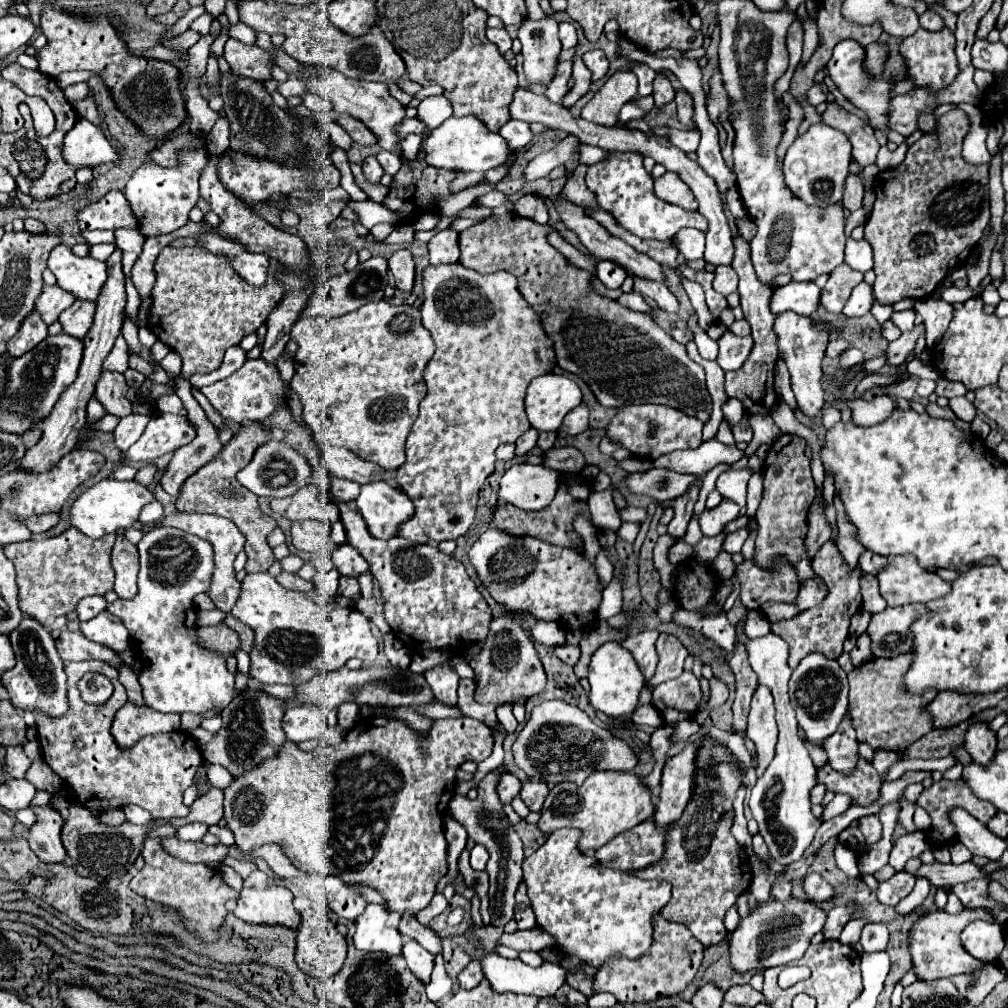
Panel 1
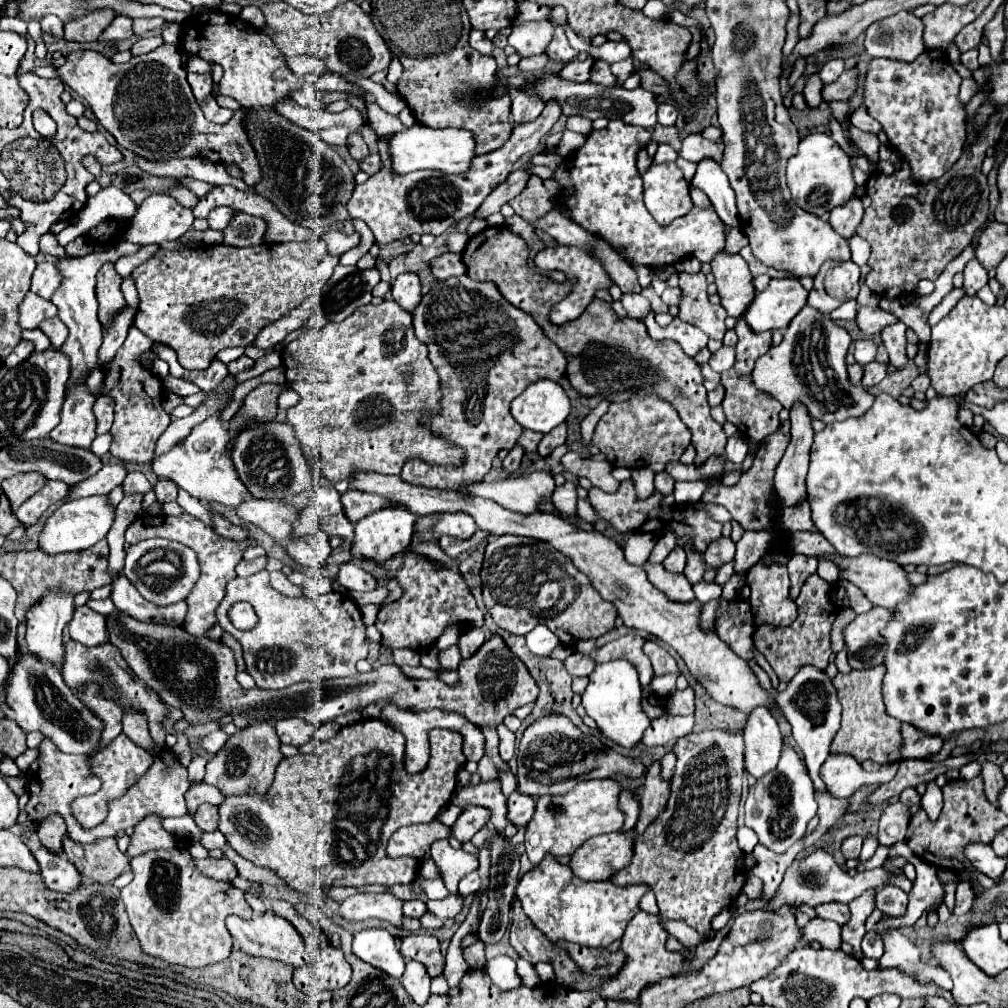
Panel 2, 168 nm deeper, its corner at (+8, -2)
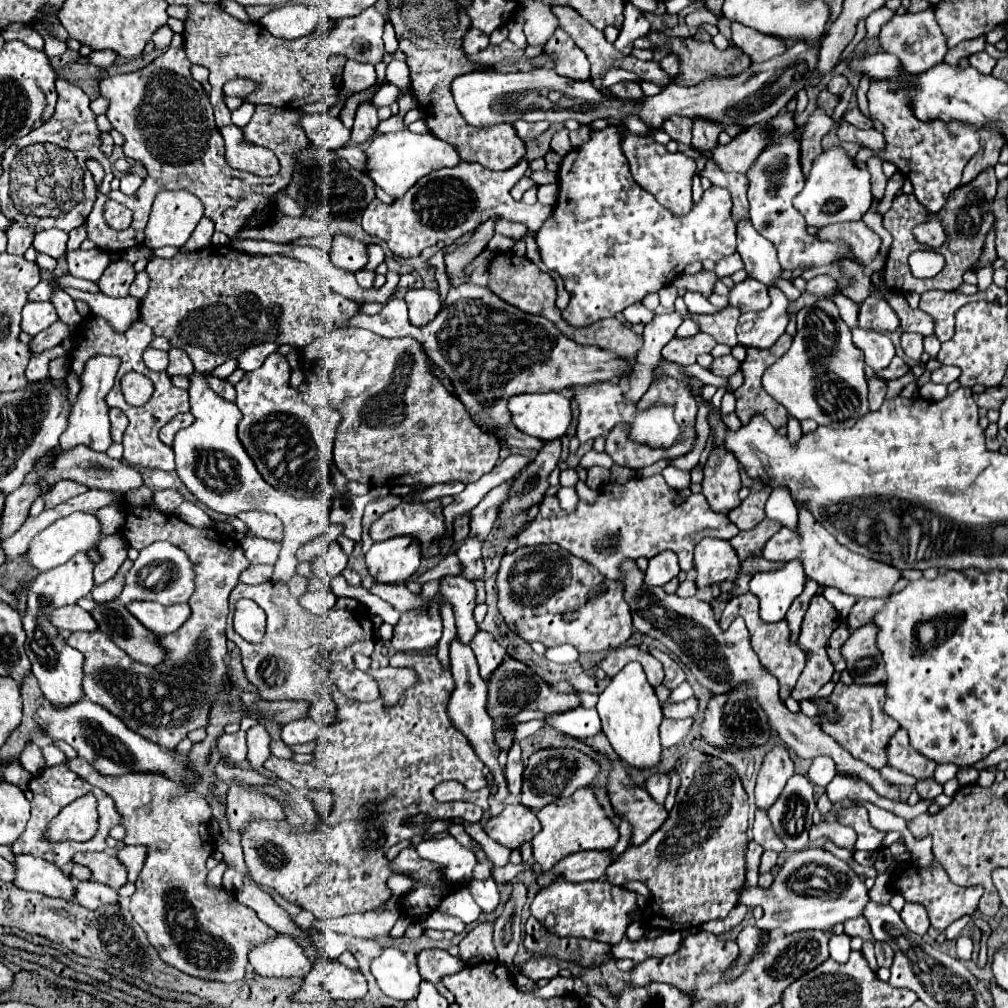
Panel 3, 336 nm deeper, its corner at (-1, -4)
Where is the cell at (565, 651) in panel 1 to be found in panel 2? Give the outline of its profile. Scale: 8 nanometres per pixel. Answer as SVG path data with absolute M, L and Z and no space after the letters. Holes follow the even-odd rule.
M570 654L566 660L564 660L564 666L566 670L572 674L572 676L588 676L592 670L594 670L594 660L588 658L588 656L582 656L582 654Z

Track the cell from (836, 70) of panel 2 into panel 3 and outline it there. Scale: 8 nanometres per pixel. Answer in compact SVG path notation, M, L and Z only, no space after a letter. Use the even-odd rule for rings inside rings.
M833 76L827 84L827 90L835 96L841 96L845 92L845 88L847 88L847 78L845 76Z

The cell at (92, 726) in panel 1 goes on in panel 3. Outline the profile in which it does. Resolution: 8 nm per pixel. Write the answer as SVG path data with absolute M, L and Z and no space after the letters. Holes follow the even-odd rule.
M65 762L59 764L59 766L51 766L51 768L45 768L37 778L33 778L29 782L29 790L33 792L33 800L31 800L31 820L27 824L27 830L21 834L19 840L13 842L11 846L11 852L13 854L31 854L31 856L37 856L37 858L43 858L59 868L67 866L71 862L71 858L77 854L77 852L103 852L105 850L105 838L109 836L109 830L113 826L119 824L119 814L115 812L115 806L113 806L113 800L99 788L87 784L83 778L77 778L67 766ZM85 794L93 794L97 798L97 812L99 812L99 828L97 828L97 834L89 840L89 842L61 842L61 844L53 844L53 842L45 842L43 840L43 832L45 828L49 826L49 822L67 806L71 804L73 800L85 796Z

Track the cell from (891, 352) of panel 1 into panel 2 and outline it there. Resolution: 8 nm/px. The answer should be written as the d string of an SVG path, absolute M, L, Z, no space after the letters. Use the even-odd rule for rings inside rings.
M878 362L866 364L866 366L864 366L864 378L862 378L864 388L878 384L878 382L886 376L886 370L888 370L888 364L878 364Z

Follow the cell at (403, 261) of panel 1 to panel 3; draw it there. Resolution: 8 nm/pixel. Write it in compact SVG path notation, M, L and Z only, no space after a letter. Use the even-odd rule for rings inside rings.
M429 288L409 290L405 302L409 306L409 322L413 326L427 326L441 310L437 290L429 290Z

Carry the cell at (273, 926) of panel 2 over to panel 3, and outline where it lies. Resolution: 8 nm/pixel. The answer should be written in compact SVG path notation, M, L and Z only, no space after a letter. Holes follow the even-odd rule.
M277 934L273 940L259 944L249 954L251 968L269 978L303 978L313 968L313 962L303 954L297 940Z

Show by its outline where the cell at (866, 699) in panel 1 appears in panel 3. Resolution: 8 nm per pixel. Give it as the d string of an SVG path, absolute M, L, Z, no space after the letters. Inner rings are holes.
M837 682L833 692L827 696L827 702L835 706L839 720L837 722L829 722L827 716L821 716L821 728L825 734L829 734L831 738L835 738L845 750L849 750L857 760L867 762L869 766L873 766L875 770L881 770L885 766L885 746L889 742L889 738L899 730L899 724L889 718L883 712L883 702L885 702L885 686L859 686L859 684L851 684L845 686L843 682Z

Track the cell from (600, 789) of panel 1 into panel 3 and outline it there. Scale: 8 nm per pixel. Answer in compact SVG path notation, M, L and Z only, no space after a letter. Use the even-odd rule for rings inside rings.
M581 788L569 798L561 798L561 802L553 802L537 812L537 818L541 822L541 832L533 838L533 858L537 864L541 864L543 872L549 872L553 864L573 852L583 850L611 850L617 844L619 832L613 826L613 822L605 816L603 808L597 804L591 788Z

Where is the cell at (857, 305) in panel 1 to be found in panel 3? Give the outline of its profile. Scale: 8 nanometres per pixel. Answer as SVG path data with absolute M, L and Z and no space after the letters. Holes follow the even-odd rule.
M841 292L833 294L833 298L831 298L831 300L837 304L839 314L841 314L841 318L845 320L845 324L847 324L849 328L857 326L857 314L859 314L859 306L857 306L853 300L849 300L847 296L843 296Z

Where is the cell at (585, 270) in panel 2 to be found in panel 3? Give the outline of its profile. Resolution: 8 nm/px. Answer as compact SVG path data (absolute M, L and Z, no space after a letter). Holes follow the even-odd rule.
M607 126L605 130L591 130L589 142L573 148L561 162L559 170L559 198L551 218L535 234L543 264L557 272L571 300L563 310L563 318L573 326L589 326L601 318L613 318L627 306L641 302L651 292L669 286L687 264L711 258L719 262L735 254L735 224L731 220L731 194L721 186L711 186L701 200L685 216L675 216L665 210L647 190L637 186L629 172L629 162L621 152L621 130Z

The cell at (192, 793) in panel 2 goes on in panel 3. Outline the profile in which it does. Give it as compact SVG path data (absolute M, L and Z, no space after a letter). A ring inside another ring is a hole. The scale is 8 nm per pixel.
M83 758L67 760L67 766L69 770L75 770L79 778L85 778L89 784L101 788L113 798L113 802L117 804L117 814L121 816L121 826L125 828L123 844L147 848L145 866L135 884L137 890L129 900L129 912L133 914L133 920L145 930L149 942L155 946L161 960L185 974L203 980L217 980L225 984L243 980L249 962L249 950L261 942L267 942L269 938L275 938L277 932L265 926L257 918L257 914L253 914L253 910L241 906L233 896L229 896L227 890L215 892L205 886L205 862L213 854L213 840L209 834L211 806L207 804L207 800L199 792L183 792L179 784L173 784L161 774L125 774L119 778L101 776Z

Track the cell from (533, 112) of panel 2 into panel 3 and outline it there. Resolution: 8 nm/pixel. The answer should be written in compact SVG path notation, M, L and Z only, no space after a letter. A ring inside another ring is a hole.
M517 120L513 124L513 128L515 128L517 136L527 142L527 140L539 136L541 132L545 132L549 128L549 122L523 122L523 120Z

